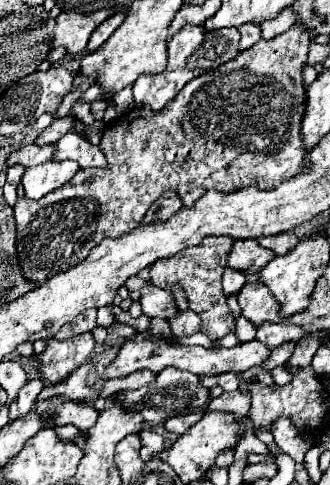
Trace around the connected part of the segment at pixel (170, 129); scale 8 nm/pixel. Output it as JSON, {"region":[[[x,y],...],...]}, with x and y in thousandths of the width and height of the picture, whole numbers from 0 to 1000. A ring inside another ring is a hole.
{"region":[[[891,47],[867,68],[818,85],[788,80],[667,142],[564,171],[564,179],[515,212],[503,212],[497,229],[424,221],[424,229],[406,225],[364,237],[315,266],[303,287],[303,307],[327,328],[327,344],[242,348],[206,377],[127,410],[91,414],[61,406],[48,414],[48,518],[73,571],[121,588],[158,567],[255,538],[309,493],[364,489],[400,476],[400,468],[418,468],[448,427],[515,390],[552,406],[564,427],[582,427],[582,419],[636,390],[703,398],[770,381],[812,394],[830,386],[830,373],[885,369],[909,353],[933,348],[933,311],[921,303],[909,254],[927,225],[915,142],[927,138],[933,93],[939,68],[909,47]]]}

